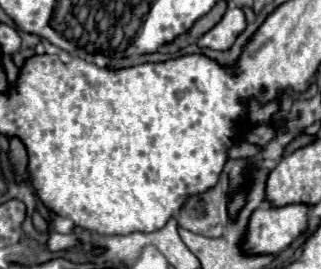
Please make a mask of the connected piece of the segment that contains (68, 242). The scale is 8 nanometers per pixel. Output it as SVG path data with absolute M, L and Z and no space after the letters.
M52 232L50 238L48 238L48 248L50 250L64 250L64 248L70 248L74 246L78 240L74 234L58 234L58 232Z

